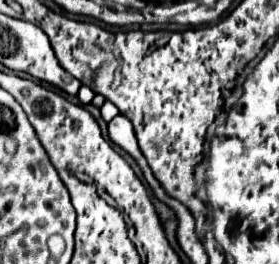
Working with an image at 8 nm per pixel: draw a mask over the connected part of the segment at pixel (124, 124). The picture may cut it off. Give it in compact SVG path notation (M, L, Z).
M118 114L116 118L112 118L112 122L108 124L108 136L110 136L110 140L116 146L120 146L122 150L126 150L128 154L132 154L132 148L138 148L136 136L134 136L134 130L132 130L132 124L122 114Z

